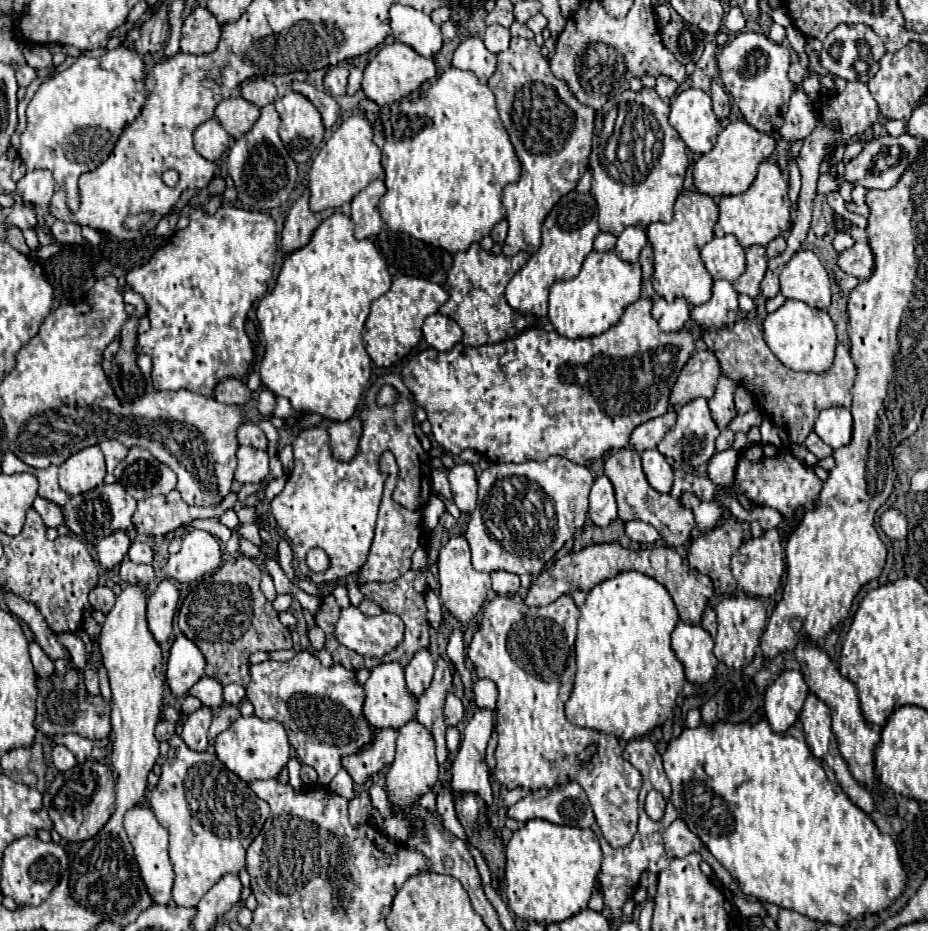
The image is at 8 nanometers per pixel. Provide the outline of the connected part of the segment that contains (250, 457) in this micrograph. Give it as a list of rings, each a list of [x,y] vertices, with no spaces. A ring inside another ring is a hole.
[[[238,447],[236,451],[238,469],[234,479],[238,483],[260,483],[270,473],[268,469],[268,453],[254,447]]]

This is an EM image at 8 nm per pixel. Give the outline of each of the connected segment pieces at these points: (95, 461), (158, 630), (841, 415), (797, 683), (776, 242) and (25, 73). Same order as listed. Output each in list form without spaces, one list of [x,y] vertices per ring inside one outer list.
[[[86,447],[60,465],[60,487],[68,495],[80,495],[104,481],[106,465],[100,447]]]
[[[164,579],[148,597],[148,627],[158,643],[168,641],[178,605],[178,589],[172,581]]]
[[[830,407],[820,411],[814,431],[832,449],[844,447],[852,439],[852,413],[846,407]]]
[[[784,671],[764,693],[766,719],[776,733],[790,729],[802,711],[808,685],[800,671]]]
[[[776,237],[776,239],[772,239],[772,241],[766,245],[766,253],[768,253],[770,257],[776,257],[776,255],[784,253],[784,249],[786,249],[786,239],[784,239],[784,237]]]
[[[28,63],[20,65],[20,69],[16,71],[16,79],[18,79],[18,85],[20,87],[28,87],[34,79],[36,79],[36,69],[30,67]]]

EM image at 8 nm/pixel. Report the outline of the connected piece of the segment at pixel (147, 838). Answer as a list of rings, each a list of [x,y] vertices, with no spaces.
[[[144,805],[134,807],[132,811],[128,811],[124,815],[124,829],[126,829],[126,833],[132,841],[132,847],[136,851],[136,861],[138,861],[138,867],[140,867],[140,875],[142,875],[154,903],[160,903],[160,905],[172,903],[174,871],[172,871],[170,857],[168,857],[168,831],[158,823],[154,813]]]

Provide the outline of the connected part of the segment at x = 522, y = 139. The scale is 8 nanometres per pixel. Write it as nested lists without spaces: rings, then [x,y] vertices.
[[[512,37],[510,47],[498,53],[496,73],[488,79],[496,95],[500,119],[510,135],[514,151],[522,165],[518,183],[504,187],[502,203],[506,207],[508,237],[502,253],[512,257],[520,251],[536,253],[542,245],[542,223],[562,195],[570,193],[588,169],[592,149],[594,111],[584,107],[550,71],[536,41]]]

